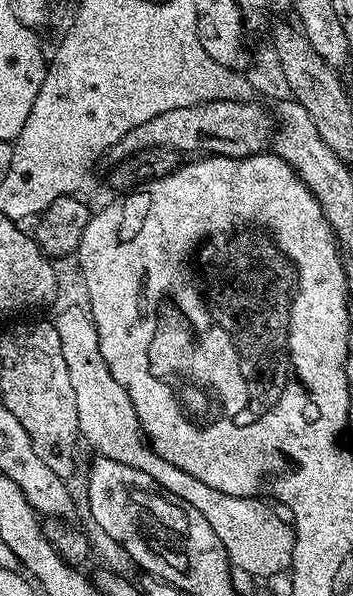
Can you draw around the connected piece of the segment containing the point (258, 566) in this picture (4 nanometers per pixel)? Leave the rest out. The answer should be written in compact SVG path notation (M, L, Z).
M70 305L62 309L58 317L53 318L56 335L60 335L60 351L64 351L64 363L68 366L68 379L72 383L72 392L76 395L76 415L78 416L78 432L81 440L86 441L95 450L97 456L116 459L116 463L124 463L124 467L136 467L136 471L144 471L144 475L152 475L152 479L161 489L184 499L184 503L192 503L208 523L212 523L212 531L216 531L216 539L226 548L226 554L235 570L243 569L254 577L274 577L277 573L285 574L296 555L294 548L294 530L286 525L269 509L265 500L257 497L237 497L224 495L224 491L216 491L216 487L208 487L208 483L200 483L188 471L180 471L180 467L172 467L168 459L160 459L156 451L146 440L140 419L136 419L136 407L132 407L132 399L128 399L128 391L112 379L112 371L108 371L108 363L104 363L104 355L100 355L100 339L96 335L94 320L85 308Z

